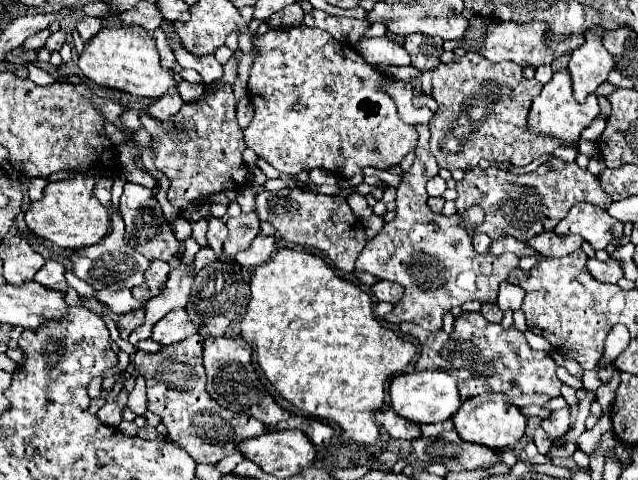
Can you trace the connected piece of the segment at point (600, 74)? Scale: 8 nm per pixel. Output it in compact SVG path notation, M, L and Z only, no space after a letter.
M592 28L586 32L586 42L576 48L568 62L568 74L572 78L574 98L582 104L588 94L592 94L602 82L606 82L608 72L614 66L614 58L604 50L600 42L602 28Z

